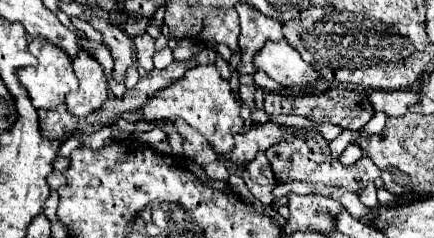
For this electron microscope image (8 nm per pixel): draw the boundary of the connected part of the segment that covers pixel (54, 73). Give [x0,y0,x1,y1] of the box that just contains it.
[19,39,79,109]

